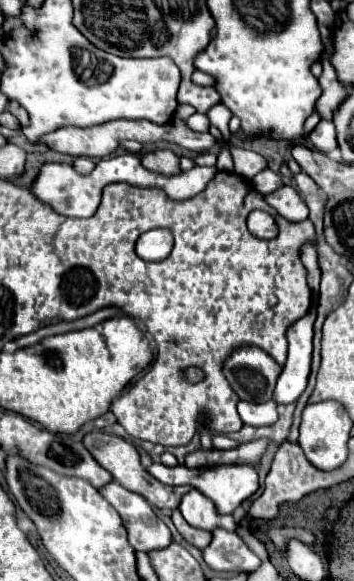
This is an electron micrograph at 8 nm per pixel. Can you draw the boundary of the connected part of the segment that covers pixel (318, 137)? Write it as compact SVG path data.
M322 119L322 121L316 125L316 129L308 135L308 139L312 141L312 145L314 145L318 151L324 151L324 153L330 153L332 149L338 147L334 123L332 123L332 121L326 121L326 119Z

